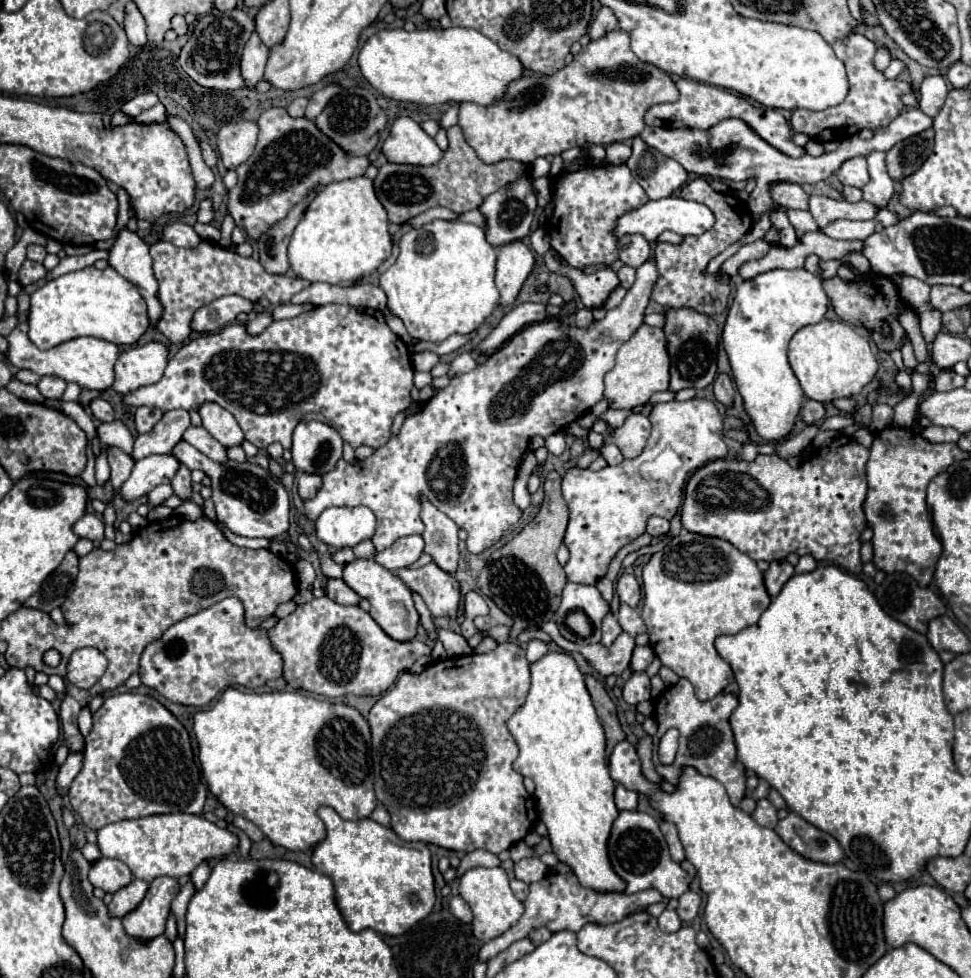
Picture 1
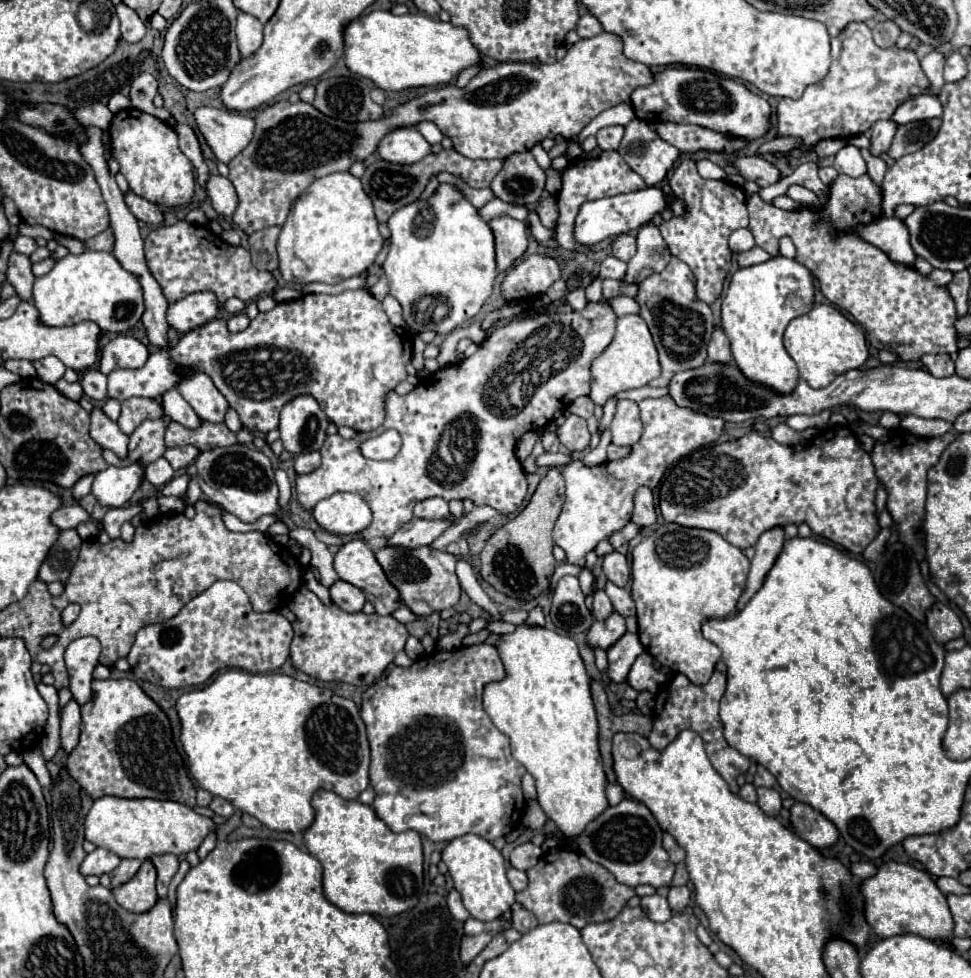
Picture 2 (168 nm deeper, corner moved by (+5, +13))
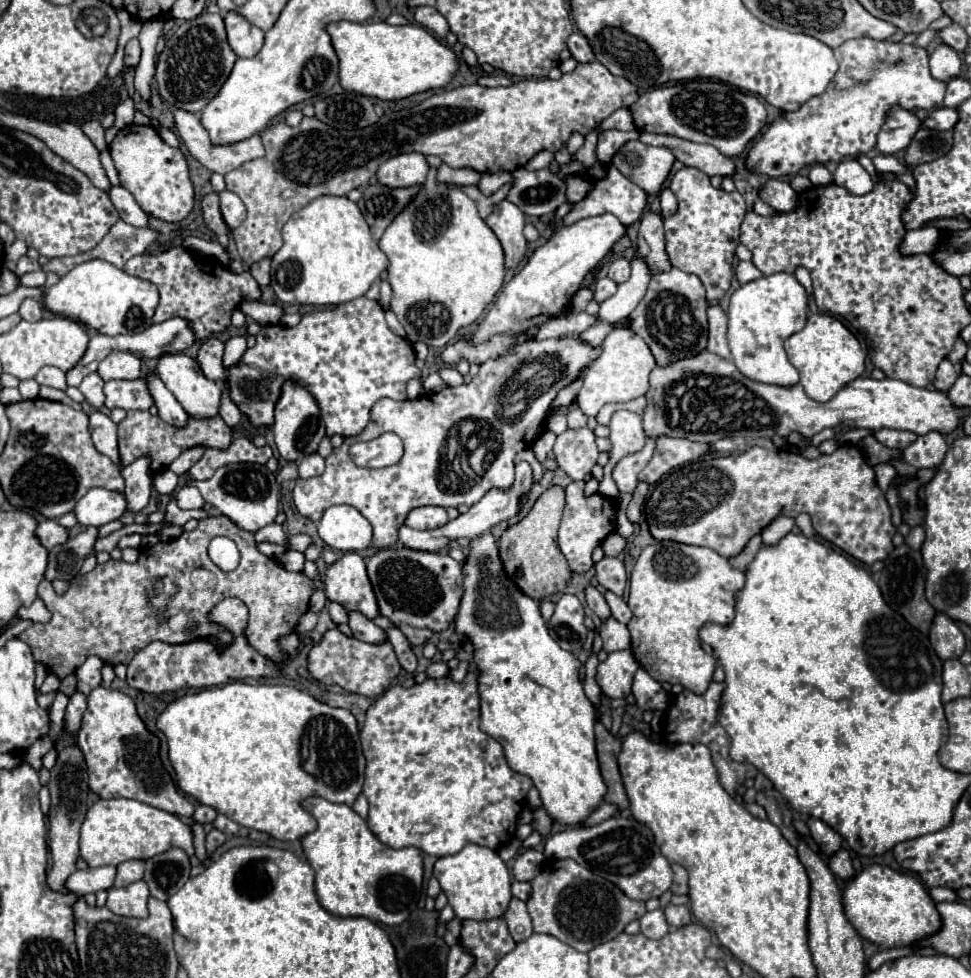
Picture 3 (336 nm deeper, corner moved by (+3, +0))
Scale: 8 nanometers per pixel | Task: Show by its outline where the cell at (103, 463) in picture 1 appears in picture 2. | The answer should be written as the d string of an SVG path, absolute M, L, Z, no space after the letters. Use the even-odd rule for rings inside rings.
M87 475L87 477L79 479L79 481L73 485L73 499L75 499L75 501L83 499L83 497L91 491L91 481L93 481L93 475Z

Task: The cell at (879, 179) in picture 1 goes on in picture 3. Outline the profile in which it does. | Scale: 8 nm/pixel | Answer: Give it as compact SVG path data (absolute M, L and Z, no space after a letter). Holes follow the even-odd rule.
M891 108L883 128L877 134L877 150L881 154L897 154L905 150L919 126L921 120L913 112L903 108Z

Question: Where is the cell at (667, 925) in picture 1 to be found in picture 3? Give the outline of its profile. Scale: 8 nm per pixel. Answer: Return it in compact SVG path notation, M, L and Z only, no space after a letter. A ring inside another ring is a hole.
M661 908L653 910L653 912L647 912L641 920L641 932L647 936L647 938L653 938L653 940L659 940L663 938L667 932L669 932L669 924L665 920L665 914Z

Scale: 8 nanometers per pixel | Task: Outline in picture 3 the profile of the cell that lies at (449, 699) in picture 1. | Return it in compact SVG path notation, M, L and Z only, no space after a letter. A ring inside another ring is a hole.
M469 672L463 682L443 676L437 680L427 678L423 684L409 688L391 686L369 706L361 746L367 758L363 784L363 794L369 800L367 824L383 844L391 848L415 846L441 858L457 854L467 844L499 850L515 836L519 812L533 784L527 776L515 774L507 766L503 746L479 730L477 672Z

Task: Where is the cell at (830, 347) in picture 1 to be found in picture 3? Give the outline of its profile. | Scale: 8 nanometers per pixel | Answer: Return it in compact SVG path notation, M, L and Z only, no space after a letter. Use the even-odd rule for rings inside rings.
M811 314L805 328L785 340L785 350L789 362L799 370L807 396L817 402L831 400L847 382L859 378L865 370L865 352L859 340L829 314Z

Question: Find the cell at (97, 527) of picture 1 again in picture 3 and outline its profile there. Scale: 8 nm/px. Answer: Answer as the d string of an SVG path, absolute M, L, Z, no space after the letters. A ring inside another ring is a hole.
M43 520L37 528L37 538L41 540L41 544L47 550L51 550L53 546L57 546L69 538L69 530L63 528L57 520Z

